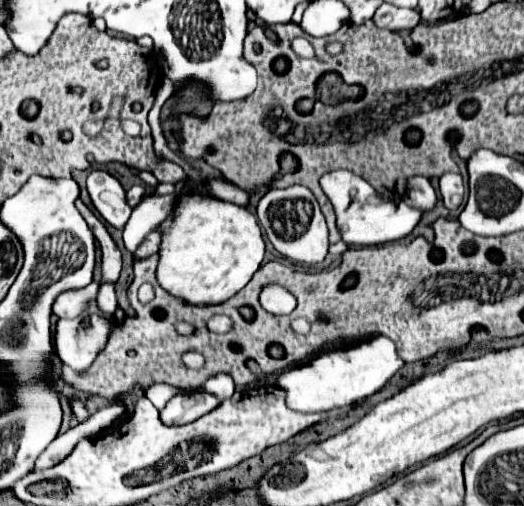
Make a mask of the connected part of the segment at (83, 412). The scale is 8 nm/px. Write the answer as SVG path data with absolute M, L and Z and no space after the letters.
M74 398L74 400L70 402L70 408L72 408L74 416L78 418L78 422L86 422L86 418L90 418L90 412L88 412L86 404L84 404L80 398Z

